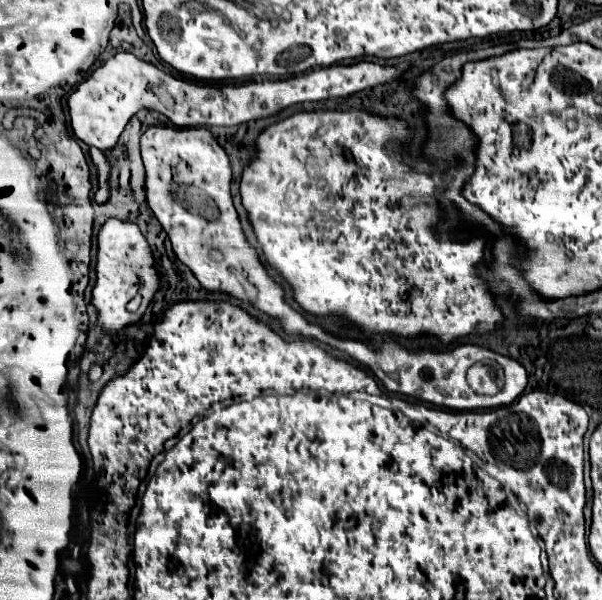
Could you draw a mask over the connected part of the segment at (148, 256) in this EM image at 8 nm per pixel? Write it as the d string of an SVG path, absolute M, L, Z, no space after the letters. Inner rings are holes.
M108 219L98 235L98 259L96 259L96 285L92 291L92 303L98 309L100 315L100 325L110 329L110 331L122 331L126 325L138 323L144 315L144 311L150 305L150 299L154 297L154 291L158 289L158 273L154 269L154 259L152 259L152 251L144 239L144 235L140 233L136 223L122 223L118 219ZM140 295L140 303L144 299L144 309L136 309L130 311L128 303Z

